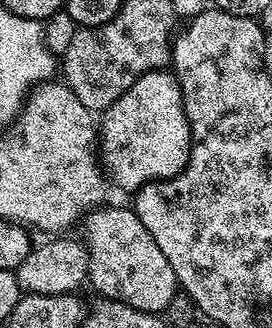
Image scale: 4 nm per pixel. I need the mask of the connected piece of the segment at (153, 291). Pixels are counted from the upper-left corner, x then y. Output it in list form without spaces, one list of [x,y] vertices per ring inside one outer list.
[[[107,206],[96,207],[81,223],[81,239],[87,245],[89,257],[87,278],[90,286],[95,286],[102,298],[124,303],[133,309],[166,312],[177,292],[173,265],[165,261],[165,253],[161,253],[157,241],[153,241],[153,233],[141,225],[130,206]]]

